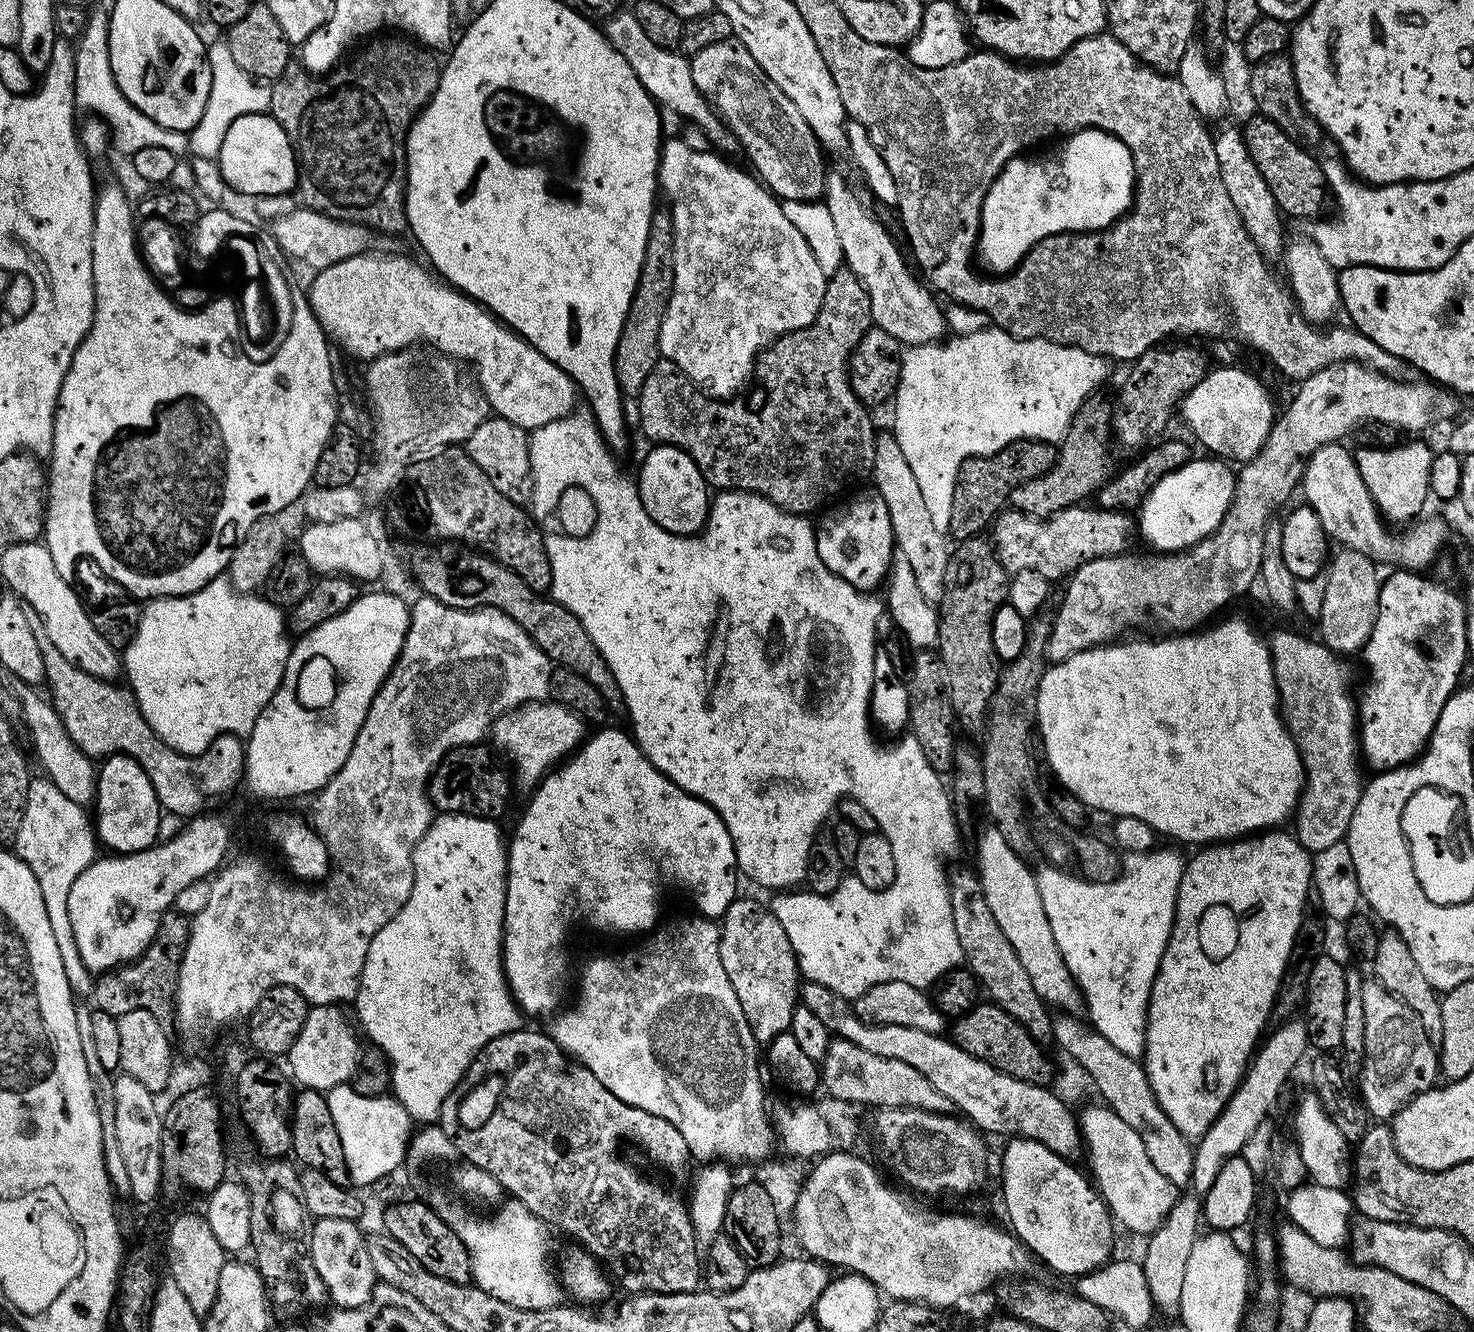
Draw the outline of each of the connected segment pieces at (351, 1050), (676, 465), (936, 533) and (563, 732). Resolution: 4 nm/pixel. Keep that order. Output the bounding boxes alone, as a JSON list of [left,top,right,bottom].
[[286,1004,362,1094],[635,444,710,536],[870,431,950,605],[490,702,586,790]]

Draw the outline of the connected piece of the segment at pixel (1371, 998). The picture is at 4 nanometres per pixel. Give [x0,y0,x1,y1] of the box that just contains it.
[1358,978,1438,1122]

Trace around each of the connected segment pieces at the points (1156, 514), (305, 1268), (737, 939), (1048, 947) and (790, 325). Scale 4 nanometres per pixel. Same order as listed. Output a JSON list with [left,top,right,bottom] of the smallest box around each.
[[1138,458,1236,554],[240,1158,325,1312],[720,900,802,1042],[976,826,1082,1010],[658,138,828,400]]

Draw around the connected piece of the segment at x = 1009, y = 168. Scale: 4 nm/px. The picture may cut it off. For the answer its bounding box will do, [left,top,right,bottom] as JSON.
[978,128,1136,274]

